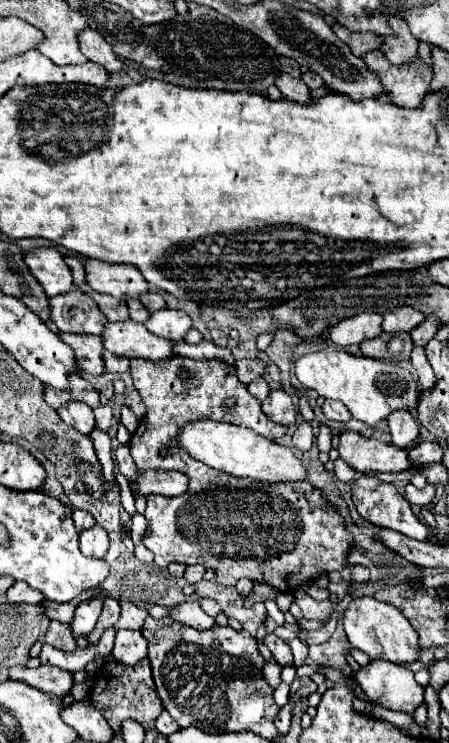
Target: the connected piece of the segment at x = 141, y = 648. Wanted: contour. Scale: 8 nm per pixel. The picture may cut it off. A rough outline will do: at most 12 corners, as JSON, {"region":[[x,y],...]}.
{"region":[[117,631],[113,657],[137,665],[147,657],[141,631]]}

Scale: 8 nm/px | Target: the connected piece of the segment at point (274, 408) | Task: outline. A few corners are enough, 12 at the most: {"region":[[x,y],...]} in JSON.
{"region":[[271,391],[263,413],[273,423],[293,425],[297,417],[285,391]]}

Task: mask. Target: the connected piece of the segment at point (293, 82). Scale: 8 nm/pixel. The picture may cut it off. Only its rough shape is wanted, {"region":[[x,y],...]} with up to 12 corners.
{"region":[[279,73],[275,85],[289,101],[309,101],[301,79]]}

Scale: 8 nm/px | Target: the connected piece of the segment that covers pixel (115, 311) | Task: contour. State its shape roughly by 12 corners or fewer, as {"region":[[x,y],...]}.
{"region":[[78,290],[90,296],[109,321],[130,319],[124,301],[91,290]]}

